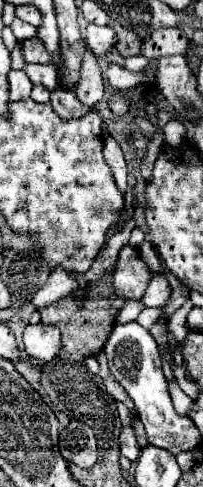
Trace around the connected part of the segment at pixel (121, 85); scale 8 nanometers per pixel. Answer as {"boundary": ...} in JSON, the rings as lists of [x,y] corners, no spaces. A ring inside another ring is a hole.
{"boundary":[[[114,63],[108,67],[106,77],[109,84],[119,91],[126,91],[138,84],[146,83],[146,71],[130,72]]]}

